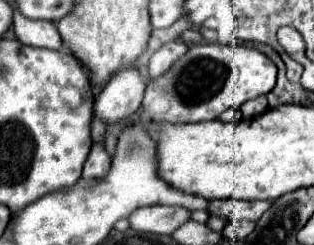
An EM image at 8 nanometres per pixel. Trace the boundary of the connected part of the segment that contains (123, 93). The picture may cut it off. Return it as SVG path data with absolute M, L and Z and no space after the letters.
M133 67L115 73L93 105L95 117L105 123L119 123L121 119L133 115L143 101L145 87L147 81Z

